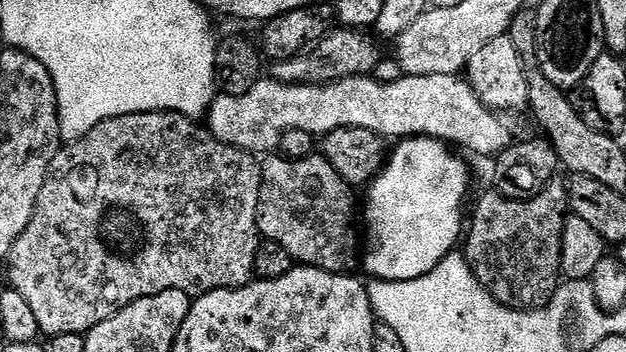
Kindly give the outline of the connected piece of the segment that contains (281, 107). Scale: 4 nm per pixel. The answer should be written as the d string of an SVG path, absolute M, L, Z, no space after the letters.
M401 75L398 81L385 82L375 78L348 77L330 85L288 85L262 79L247 95L214 96L207 114L207 128L215 139L254 155L272 154L283 134L289 131L324 135L336 129L366 129L383 139L427 136L454 146L462 145L489 159L496 158L518 136L517 121L513 118L516 116L487 108L464 76Z

